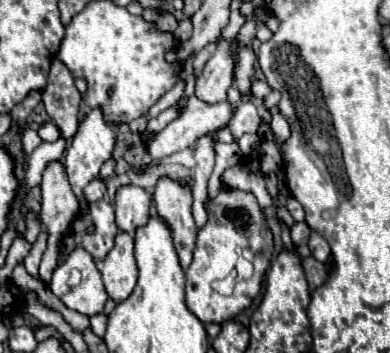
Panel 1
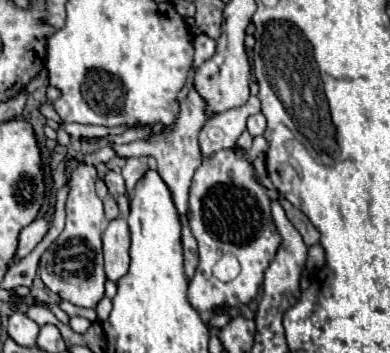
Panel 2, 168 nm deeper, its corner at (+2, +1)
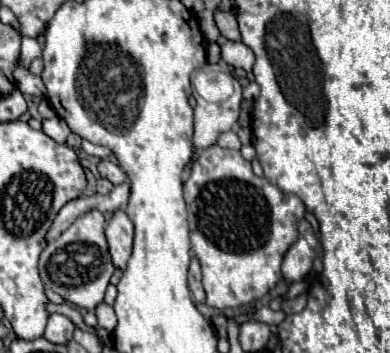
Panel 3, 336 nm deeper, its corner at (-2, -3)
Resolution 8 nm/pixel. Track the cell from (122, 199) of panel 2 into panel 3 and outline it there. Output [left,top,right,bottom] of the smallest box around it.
[99,160,125,184]

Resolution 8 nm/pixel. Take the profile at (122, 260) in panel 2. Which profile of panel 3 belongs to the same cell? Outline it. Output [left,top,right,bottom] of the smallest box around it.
[105,210,133,270]

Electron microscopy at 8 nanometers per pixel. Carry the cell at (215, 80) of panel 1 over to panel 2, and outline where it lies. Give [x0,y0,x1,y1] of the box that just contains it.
[109,88,207,280]

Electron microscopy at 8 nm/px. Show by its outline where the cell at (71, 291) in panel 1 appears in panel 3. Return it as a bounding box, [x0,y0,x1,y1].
[39,210,115,310]

